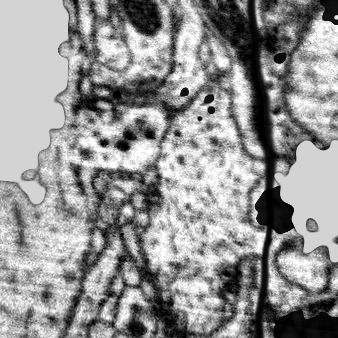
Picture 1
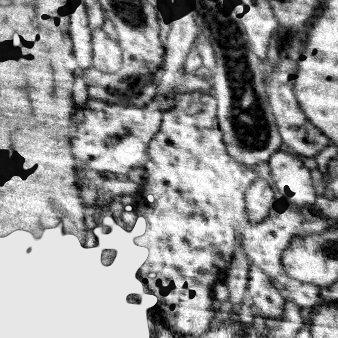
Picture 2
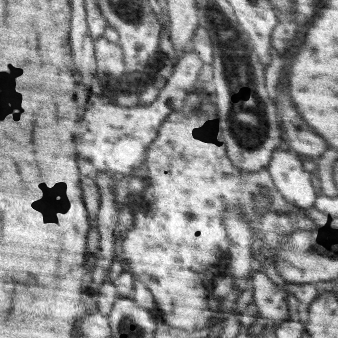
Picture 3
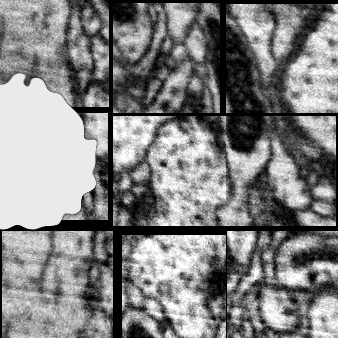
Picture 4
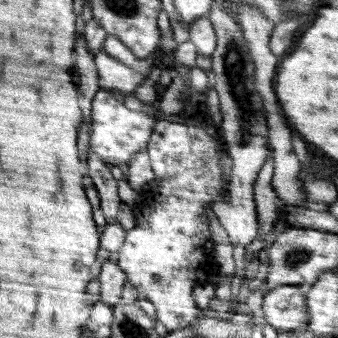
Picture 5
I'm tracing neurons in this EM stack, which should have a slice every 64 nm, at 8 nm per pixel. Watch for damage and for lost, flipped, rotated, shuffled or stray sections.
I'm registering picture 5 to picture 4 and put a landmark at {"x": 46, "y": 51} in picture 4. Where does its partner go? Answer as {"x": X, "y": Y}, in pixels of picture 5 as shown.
{"x": 50, "y": 57}

